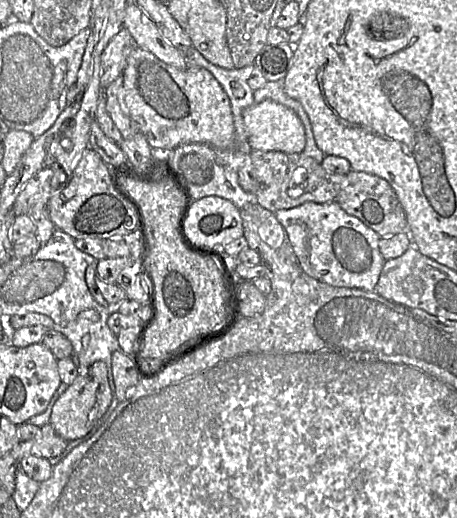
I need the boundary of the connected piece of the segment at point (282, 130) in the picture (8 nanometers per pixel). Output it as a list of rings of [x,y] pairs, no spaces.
[[[267,99],[254,103],[243,111],[243,121],[247,132],[247,141],[252,150],[280,151],[290,154],[301,153],[306,145],[303,123],[290,108]]]

